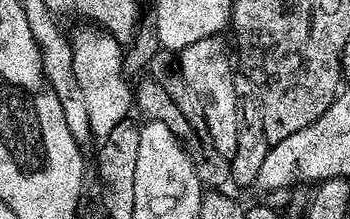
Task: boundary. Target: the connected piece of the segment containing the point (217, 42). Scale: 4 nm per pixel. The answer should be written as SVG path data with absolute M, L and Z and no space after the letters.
M219 35L197 39L197 43L189 43L189 47L178 50L177 56L181 75L185 75L185 83L189 83L196 101L199 102L205 115L205 123L209 123L209 139L213 139L213 147L230 159L237 155L241 98L235 90L237 73L233 68L233 53L228 42L226 45L223 39Z

